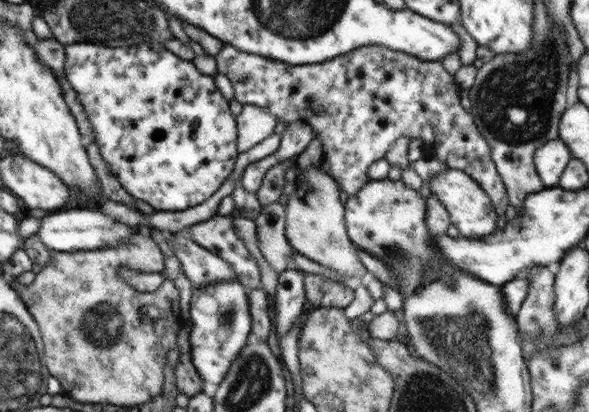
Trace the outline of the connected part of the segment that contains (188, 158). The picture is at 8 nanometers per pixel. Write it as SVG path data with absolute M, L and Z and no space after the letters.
M138 42L130 47L108 47L99 43L77 43L64 46L66 50L66 75L69 83L77 92L78 102L82 104L84 112L95 134L95 142L99 148L99 159L111 168L111 174L116 175L120 184L138 200L150 204L157 211L181 211L202 204L208 200L228 178L235 168L239 152L237 151L237 122L227 101L218 90L213 77L202 74L193 61L176 56L173 52L156 43Z

